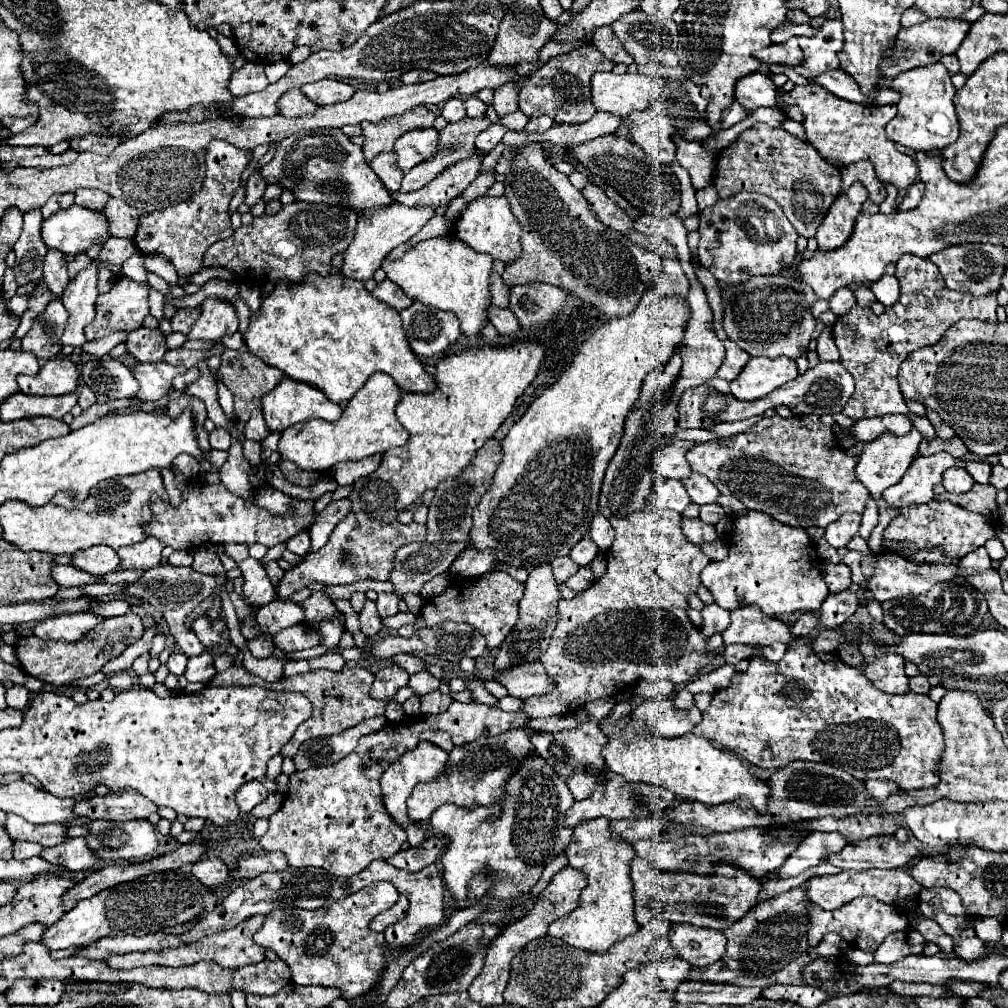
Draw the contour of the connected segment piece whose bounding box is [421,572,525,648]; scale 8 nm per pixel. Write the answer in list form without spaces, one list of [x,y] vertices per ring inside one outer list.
[[[491,572],[477,580],[453,580],[441,596],[425,602],[425,606],[421,608],[421,616],[425,626],[429,628],[445,620],[473,624],[473,628],[479,630],[481,636],[487,640],[487,648],[497,648],[517,624],[517,604],[523,596],[523,590],[525,584],[505,572]]]

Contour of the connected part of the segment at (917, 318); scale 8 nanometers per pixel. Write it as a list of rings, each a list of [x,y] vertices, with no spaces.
[[[913,254],[899,258],[895,276],[901,282],[901,298],[895,306],[885,308],[881,316],[875,316],[869,308],[855,306],[849,314],[839,316],[833,324],[833,340],[841,352],[841,362],[855,378],[855,392],[845,404],[843,414],[855,422],[885,414],[905,414],[925,438],[935,438],[931,422],[911,414],[905,404],[897,380],[899,364],[913,350],[939,342],[947,328],[961,318],[997,322],[997,300],[995,294],[973,298],[949,290],[939,268],[929,258],[919,258]]]

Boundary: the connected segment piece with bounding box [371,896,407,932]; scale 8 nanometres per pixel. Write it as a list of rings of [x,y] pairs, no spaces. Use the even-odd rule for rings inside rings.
[[[399,896],[399,900],[395,902],[395,906],[383,914],[377,916],[377,920],[371,922],[371,926],[375,928],[375,932],[383,932],[387,926],[403,920],[407,914],[407,898],[405,896]]]

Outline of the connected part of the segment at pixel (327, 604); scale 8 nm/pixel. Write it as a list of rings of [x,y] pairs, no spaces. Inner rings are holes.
[[[313,592],[305,602],[303,602],[303,608],[305,608],[305,614],[307,614],[307,622],[313,630],[317,630],[317,622],[323,620],[323,618],[331,618],[337,614],[337,608],[335,604],[325,598],[321,592]]]

